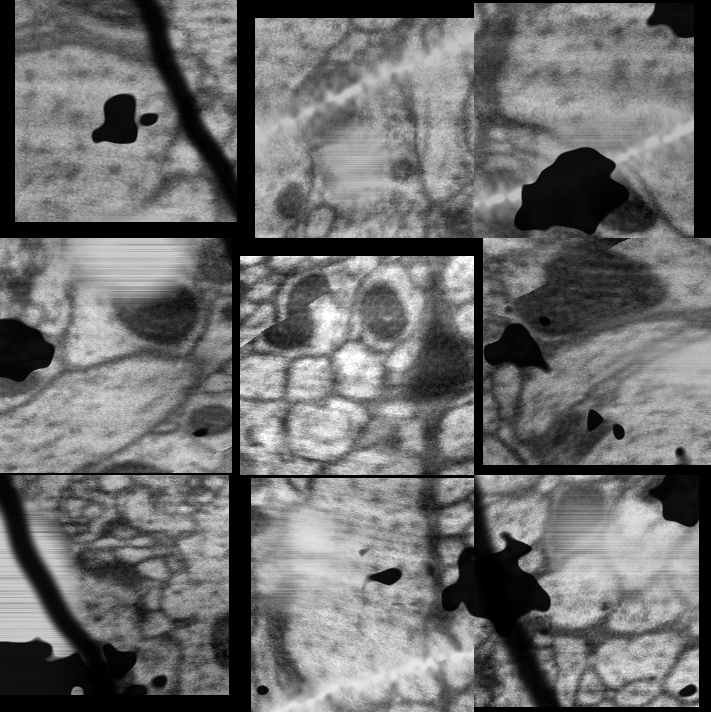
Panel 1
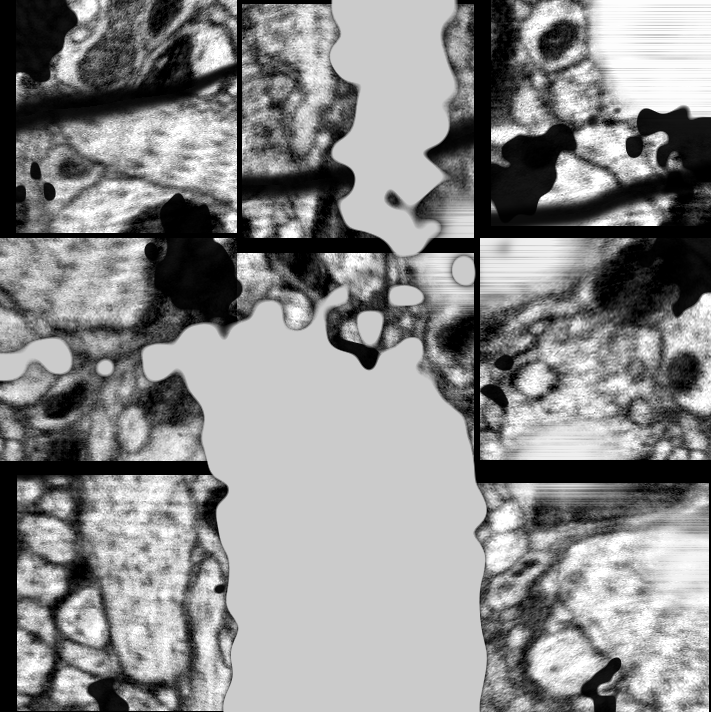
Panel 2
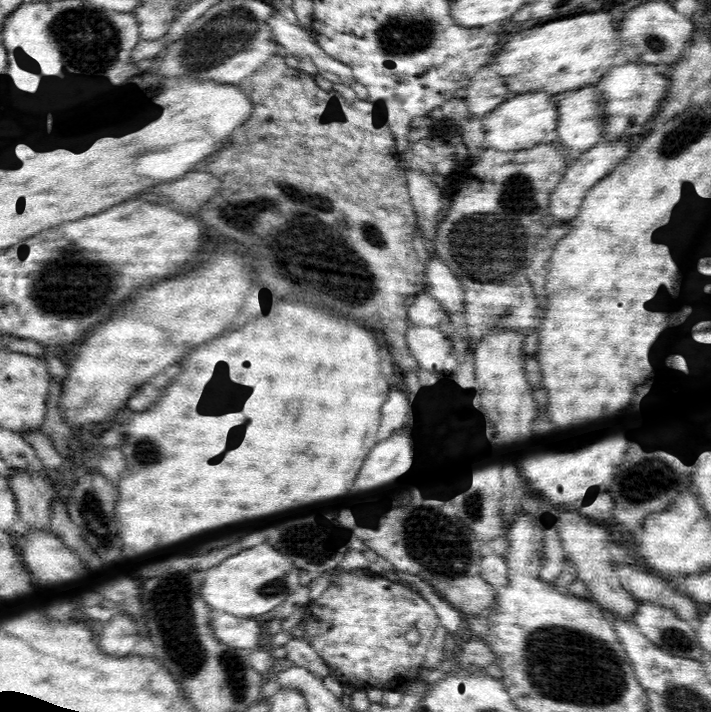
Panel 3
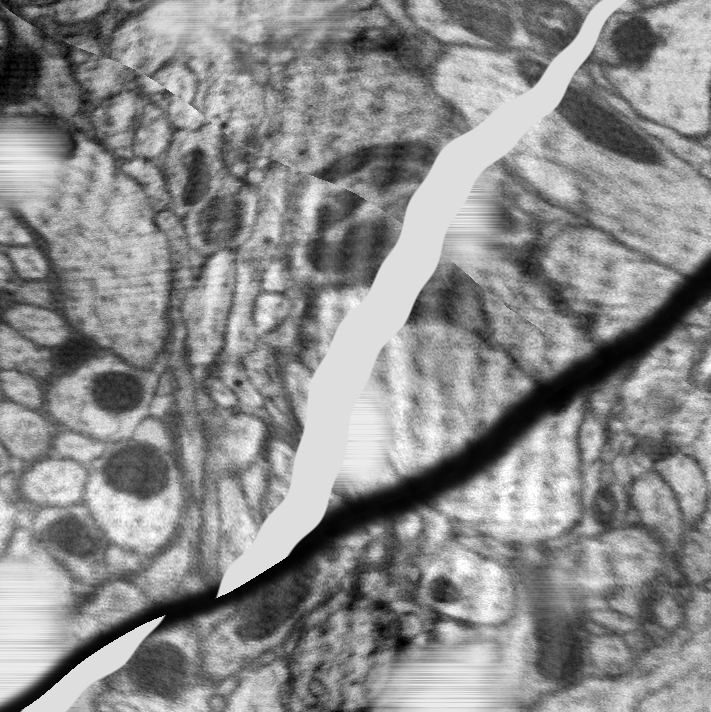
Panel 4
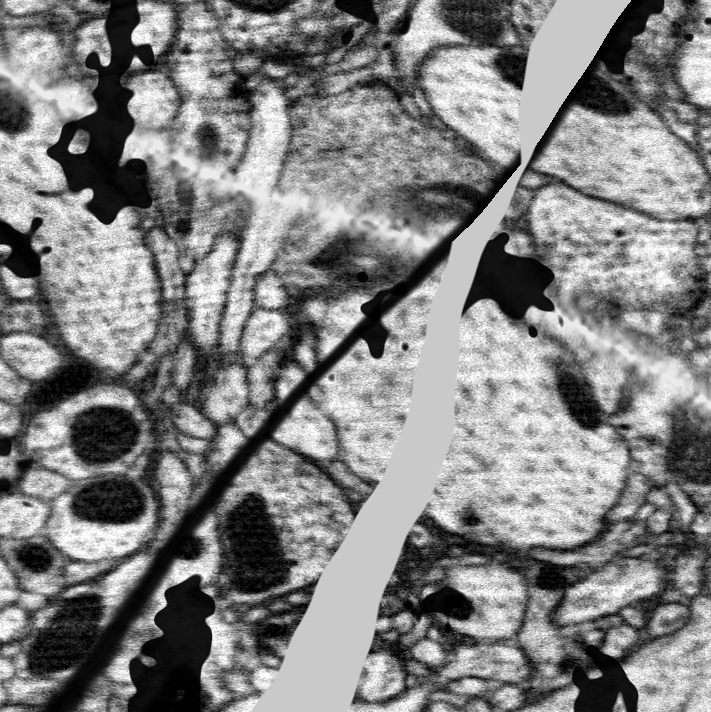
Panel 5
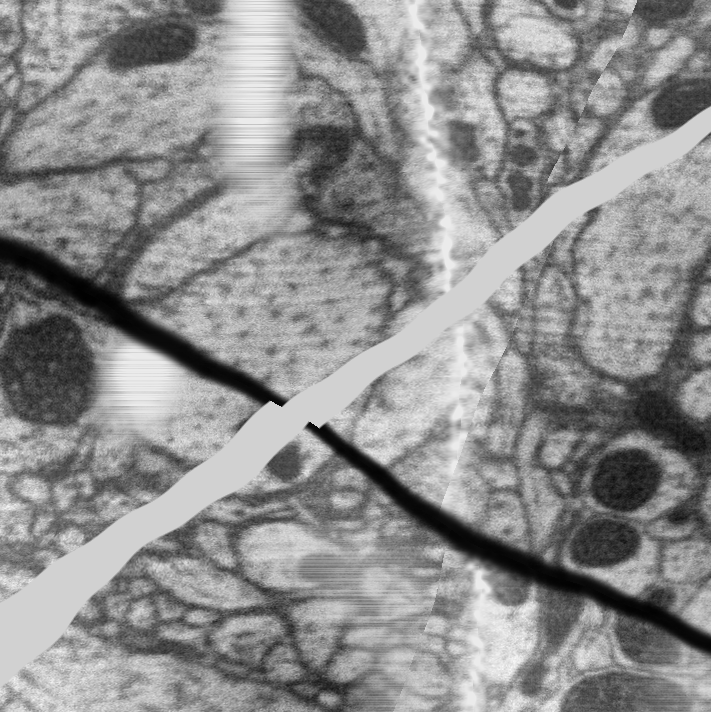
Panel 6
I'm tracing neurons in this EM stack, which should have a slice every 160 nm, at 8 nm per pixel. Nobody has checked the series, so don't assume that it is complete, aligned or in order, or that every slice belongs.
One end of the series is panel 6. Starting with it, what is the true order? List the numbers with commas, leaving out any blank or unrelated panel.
6, 5, 4, 3, 2, 1

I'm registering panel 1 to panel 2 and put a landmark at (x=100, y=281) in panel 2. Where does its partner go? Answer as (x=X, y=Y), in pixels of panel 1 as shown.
(x=597, y=72)

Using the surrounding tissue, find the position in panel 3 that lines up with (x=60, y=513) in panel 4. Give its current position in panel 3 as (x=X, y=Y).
(x=665, y=463)

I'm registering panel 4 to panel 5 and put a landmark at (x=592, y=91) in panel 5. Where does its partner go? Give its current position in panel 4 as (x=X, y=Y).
(x=578, y=109)

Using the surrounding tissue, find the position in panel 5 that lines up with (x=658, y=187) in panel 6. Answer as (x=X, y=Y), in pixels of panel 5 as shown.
(x=36, y=162)

